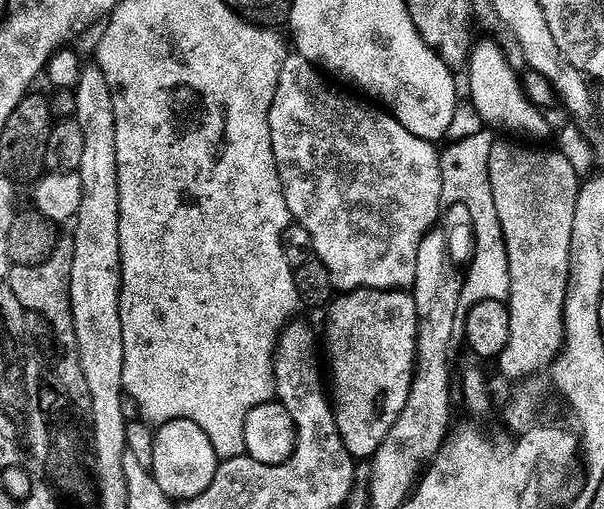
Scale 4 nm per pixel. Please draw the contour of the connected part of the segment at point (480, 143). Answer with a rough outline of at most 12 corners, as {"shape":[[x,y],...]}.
{"shape":[[492,133],[439,152],[441,198],[475,234],[463,310],[511,295],[503,231],[487,177]]}

